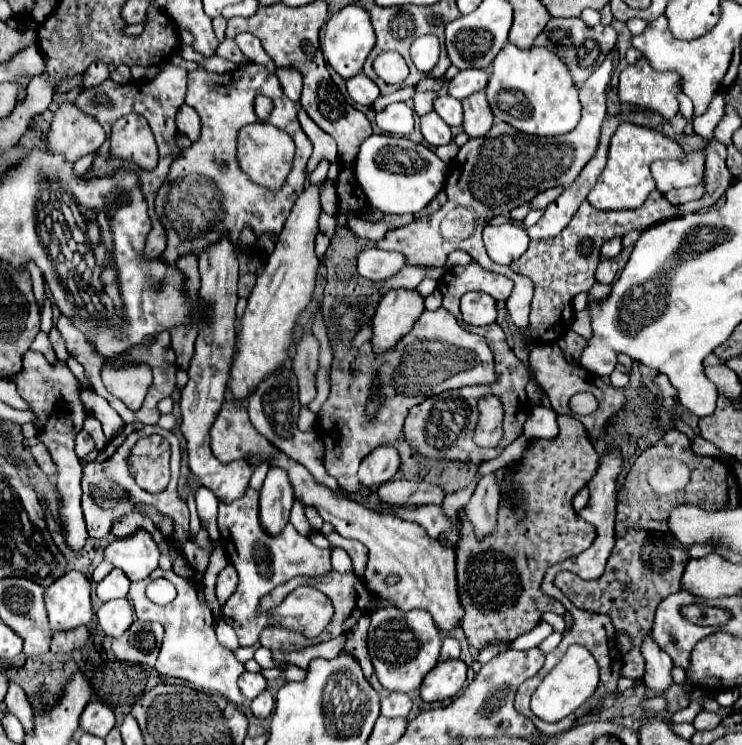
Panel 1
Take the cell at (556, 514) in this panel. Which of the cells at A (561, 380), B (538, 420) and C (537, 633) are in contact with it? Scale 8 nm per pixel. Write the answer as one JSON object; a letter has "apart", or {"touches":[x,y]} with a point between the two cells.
{"A":{"touches":[579,422]},"B":{"touches":[550,438]},"C":{"touches":[526,632]}}

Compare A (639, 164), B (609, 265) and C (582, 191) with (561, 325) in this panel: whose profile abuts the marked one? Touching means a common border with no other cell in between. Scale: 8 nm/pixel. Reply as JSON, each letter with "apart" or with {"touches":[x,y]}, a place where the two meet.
{"A":{"touches":[621,209]},"B":{"touches":[596,268]},"C":{"touches":[563,227]}}

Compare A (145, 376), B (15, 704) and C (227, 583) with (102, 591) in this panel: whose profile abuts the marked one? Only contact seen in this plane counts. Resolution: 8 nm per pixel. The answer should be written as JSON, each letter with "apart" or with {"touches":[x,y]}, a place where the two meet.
{"A":"apart","B":"apart","C":"apart"}

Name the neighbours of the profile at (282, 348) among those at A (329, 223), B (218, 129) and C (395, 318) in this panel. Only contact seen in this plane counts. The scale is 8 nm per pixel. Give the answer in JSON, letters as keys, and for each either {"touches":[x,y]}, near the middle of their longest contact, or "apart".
{"A":{"touches":[318,220]},"B":{"touches":[291,211]},"C":"apart"}

